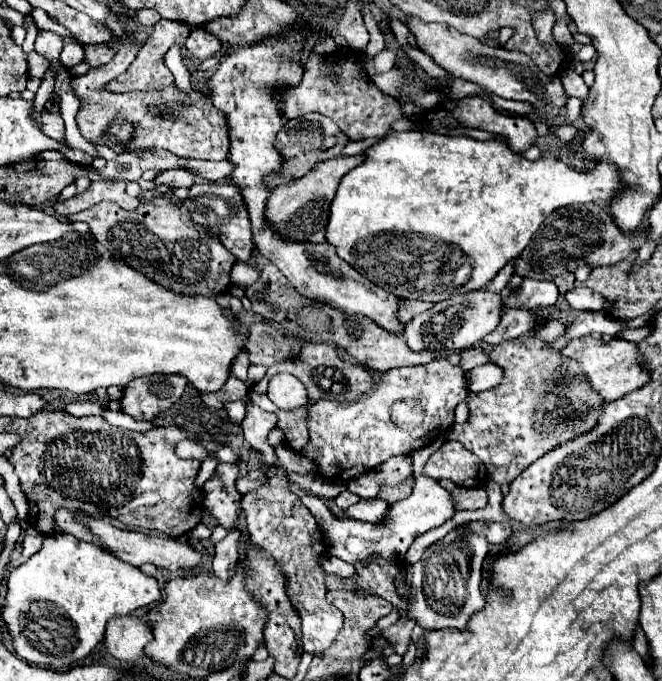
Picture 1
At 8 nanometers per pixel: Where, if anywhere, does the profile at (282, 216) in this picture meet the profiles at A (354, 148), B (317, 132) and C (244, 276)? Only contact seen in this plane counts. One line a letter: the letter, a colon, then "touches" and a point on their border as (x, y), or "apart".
A: touches (350, 156)
B: touches (305, 174)
C: apart

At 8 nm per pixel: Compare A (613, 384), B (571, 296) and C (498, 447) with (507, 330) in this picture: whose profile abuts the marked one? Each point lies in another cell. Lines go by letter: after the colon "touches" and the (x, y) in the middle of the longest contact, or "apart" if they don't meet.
A: apart
B: apart
C: touches (526, 332)

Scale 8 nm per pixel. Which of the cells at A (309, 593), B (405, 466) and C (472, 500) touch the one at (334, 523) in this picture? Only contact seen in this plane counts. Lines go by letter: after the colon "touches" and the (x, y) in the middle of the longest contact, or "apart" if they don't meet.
A: touches (315, 522)
B: touches (412, 465)
C: touches (449, 494)

